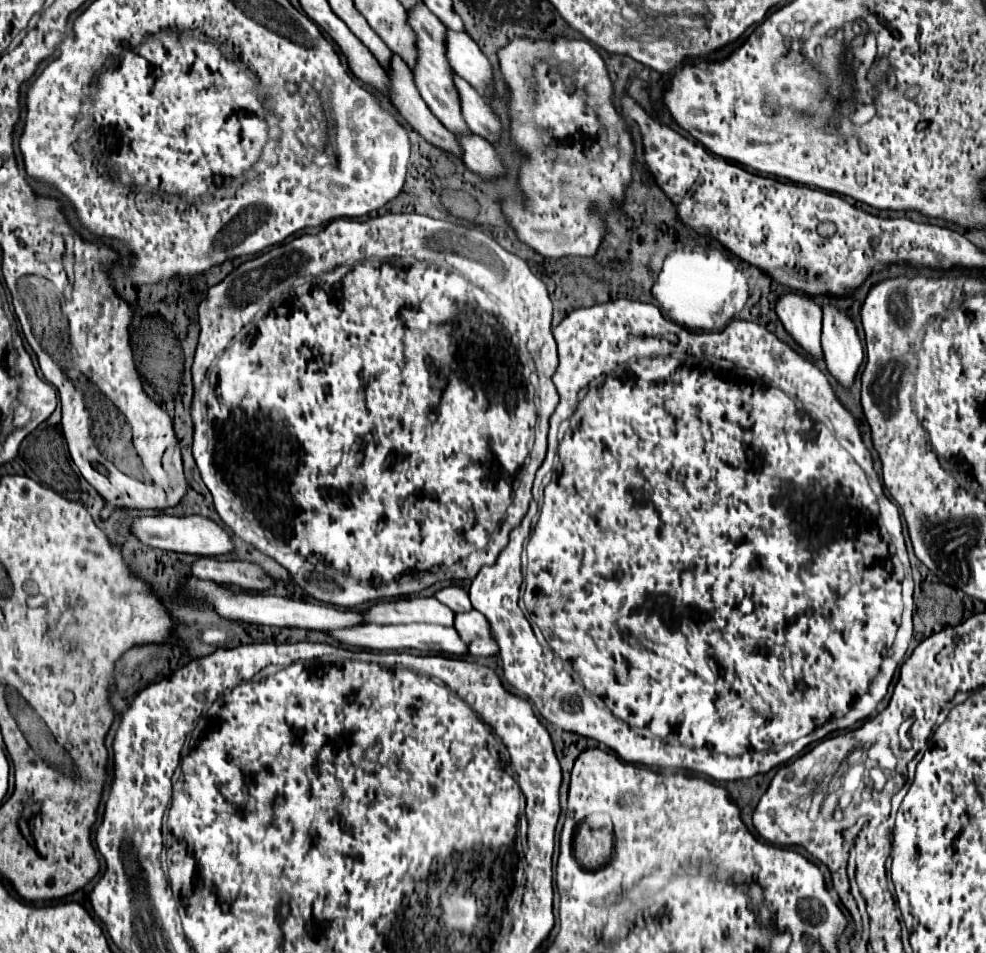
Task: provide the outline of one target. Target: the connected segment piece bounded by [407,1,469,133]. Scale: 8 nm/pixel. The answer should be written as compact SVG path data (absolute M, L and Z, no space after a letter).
M417 1L411 9L407 9L407 23L413 29L417 37L417 61L413 71L413 81L417 85L417 91L421 93L427 107L433 111L433 115L453 133L465 133L469 131L459 109L459 95L457 87L451 77L451 67L445 57L445 25L425 7L423 1Z

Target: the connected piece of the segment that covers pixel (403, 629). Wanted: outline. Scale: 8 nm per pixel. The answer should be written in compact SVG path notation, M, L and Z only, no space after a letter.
M355 625L355 627L345 627L345 629L331 629L325 633L339 643L345 643L351 647L363 647L371 651L415 649L421 653L445 653L445 655L467 653L467 647L459 639L457 631L453 627L441 627L441 625Z

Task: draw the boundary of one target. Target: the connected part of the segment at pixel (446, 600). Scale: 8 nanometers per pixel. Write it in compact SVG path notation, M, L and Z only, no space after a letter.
M445 587L441 591L435 593L435 599L441 601L443 605L447 605L453 613L463 613L463 611L471 611L471 601L469 601L469 593L461 587Z

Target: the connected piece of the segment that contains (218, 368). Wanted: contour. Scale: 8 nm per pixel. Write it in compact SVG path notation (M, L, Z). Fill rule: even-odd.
M389 213L383 217L369 219L369 221L337 219L337 221L331 221L325 229L321 229L315 235L295 237L283 245L269 249L267 253L261 253L255 259L245 261L243 265L233 269L221 283L213 285L197 309L197 315L199 315L197 321L199 321L201 333L199 333L195 363L193 363L191 371L193 371L193 377L207 377L209 389L205 395L195 395L193 403L191 403L191 417L193 417L193 425L195 425L193 457L195 457L197 469L201 473L205 487L213 495L213 503L215 503L219 517L233 531L235 537L239 537L249 547L261 551L263 555L269 555L281 567L285 567L289 571L289 575L293 577L293 581L301 589L305 589L311 597L315 597L317 601L323 601L323 603L339 605L339 607L355 607L355 605L361 605L365 601L419 593L419 591L431 587L433 583L445 581L445 579L449 579L449 581L451 579L475 579L477 571L483 565L493 565L497 561L501 549L509 541L511 529L517 527L521 523L523 515L527 513L527 507L531 503L531 483L533 483L533 477L535 477L546 455L549 419L560 400L556 387L551 381L551 375L559 363L557 344L551 335L551 311L553 311L553 303L549 299L545 283L538 276L533 275L529 265L521 257L505 251L495 239L491 239L489 235L485 235L477 229L467 229L463 225L455 225L449 221L437 221L437 219L431 219L427 215L417 215L417 213L413 213L413 215Z

